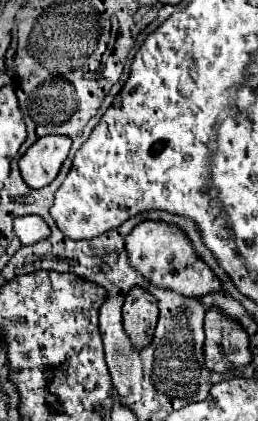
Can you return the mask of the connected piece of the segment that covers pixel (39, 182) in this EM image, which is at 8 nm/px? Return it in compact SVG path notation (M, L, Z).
M45 135L37 139L19 161L23 181L31 189L41 189L49 185L57 177L69 149L71 139L65 135Z

